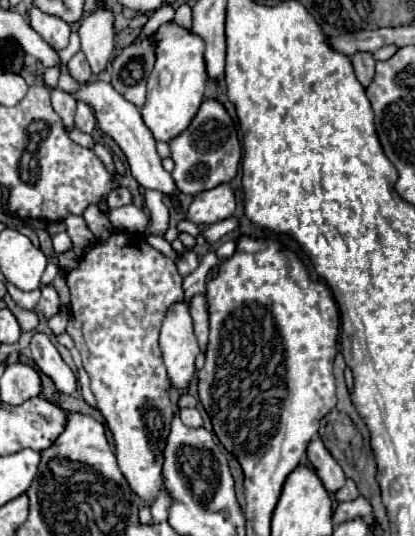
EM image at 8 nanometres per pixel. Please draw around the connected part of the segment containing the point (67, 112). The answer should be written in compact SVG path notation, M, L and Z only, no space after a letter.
M60 89L52 91L52 107L60 115L66 129L74 127L74 111L76 111L76 99Z

